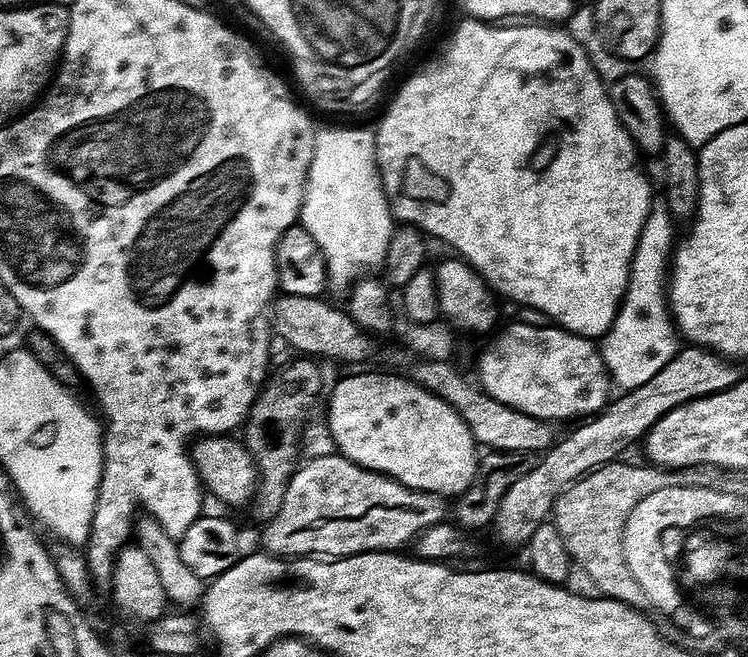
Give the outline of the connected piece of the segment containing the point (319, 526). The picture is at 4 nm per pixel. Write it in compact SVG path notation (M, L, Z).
M342 455L313 456L305 459L290 478L278 514L263 525L260 540L264 544L261 545L263 551L285 558L339 558L359 552L400 550L403 544L411 545L421 532L441 523L449 515L449 505L444 504L447 503L443 496L408 488L380 472L358 466Z

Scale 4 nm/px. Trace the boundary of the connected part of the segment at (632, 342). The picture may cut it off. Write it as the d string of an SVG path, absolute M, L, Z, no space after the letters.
M663 198L653 199L634 250L624 301L620 303L618 314L599 345L600 357L604 359L611 383L615 387L617 384L620 390L637 388L642 386L642 382L650 382L650 378L654 378L654 374L658 374L658 370L662 370L662 366L666 366L678 350L678 333L672 322L672 309L668 306L668 278L674 251L672 228L674 221L666 202Z

